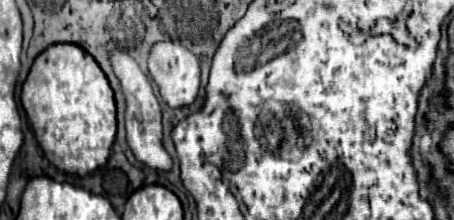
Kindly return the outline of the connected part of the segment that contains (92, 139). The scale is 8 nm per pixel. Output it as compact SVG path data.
M53 44L43 50L23 82L21 104L47 160L61 172L85 176L107 162L117 134L115 96L95 58L81 46Z

